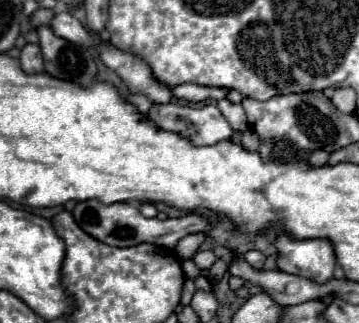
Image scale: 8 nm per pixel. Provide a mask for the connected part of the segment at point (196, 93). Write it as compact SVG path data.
M177 85L171 89L173 97L183 99L183 101L205 101L205 99L223 99L227 95L227 89L219 89L219 87L201 87L201 85Z

